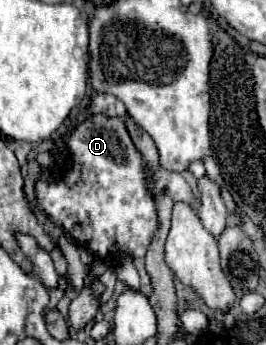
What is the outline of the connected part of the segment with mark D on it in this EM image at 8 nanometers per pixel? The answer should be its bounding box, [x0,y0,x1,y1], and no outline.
[36,116,158,264]

